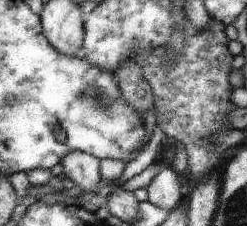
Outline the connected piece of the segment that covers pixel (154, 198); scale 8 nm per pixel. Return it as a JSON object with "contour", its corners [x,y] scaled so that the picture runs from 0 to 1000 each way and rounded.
{"contour":[[[696,739],[632,748],[591,819],[595,889],[656,925],[700,929],[737,885],[733,805]]]}

